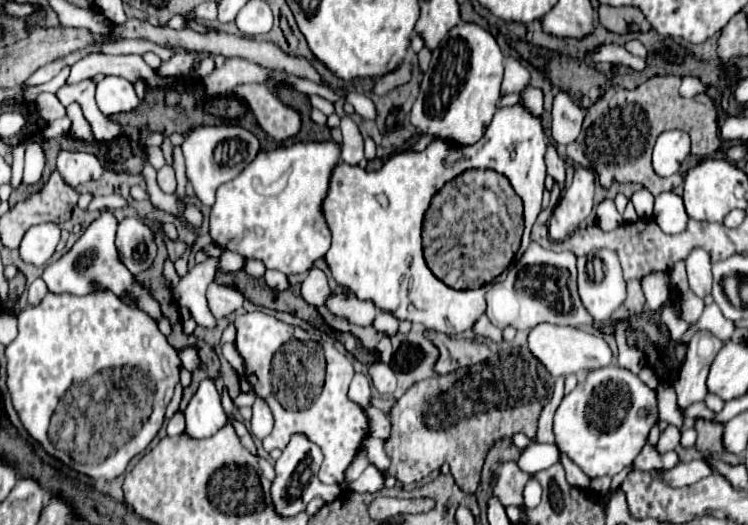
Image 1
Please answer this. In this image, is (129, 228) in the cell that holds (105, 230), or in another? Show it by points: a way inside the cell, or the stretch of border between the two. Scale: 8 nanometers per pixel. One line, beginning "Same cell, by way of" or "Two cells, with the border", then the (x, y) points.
Two cells, with the border (119, 223), (115, 243), (122, 262), (136, 277)

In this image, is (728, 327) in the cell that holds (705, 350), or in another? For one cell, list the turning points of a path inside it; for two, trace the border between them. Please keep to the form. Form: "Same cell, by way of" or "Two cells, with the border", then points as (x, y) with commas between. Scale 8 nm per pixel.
Two cells, with the border (686, 345), (696, 332), (701, 332), (702, 330), (711, 332), (723, 343)

